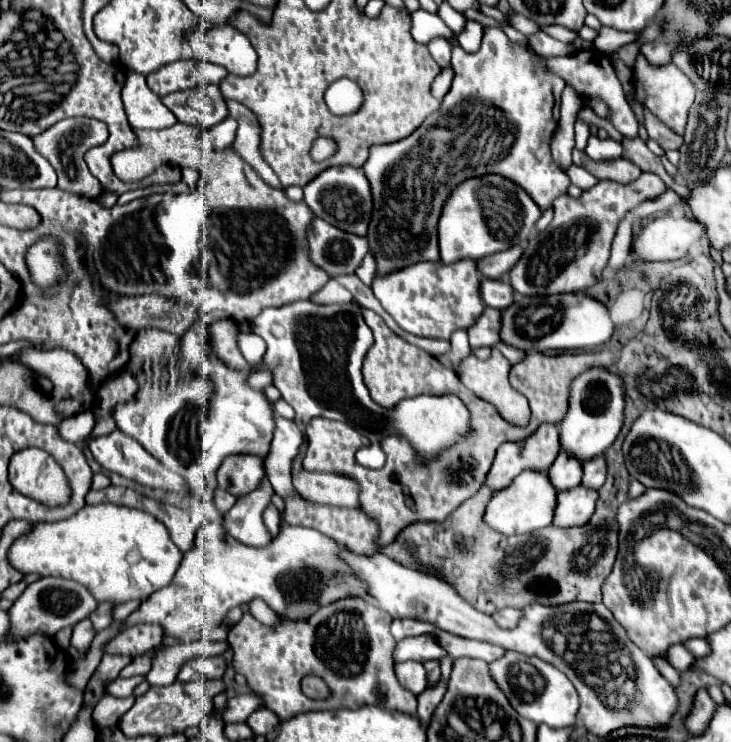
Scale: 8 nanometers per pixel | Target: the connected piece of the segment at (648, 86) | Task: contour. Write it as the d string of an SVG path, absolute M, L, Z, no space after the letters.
M638 55L634 63L634 77L636 77L634 87L636 87L638 103L646 105L674 133L684 135L688 111L694 103L694 93L696 93L696 87L692 85L692 81L682 71L678 71L674 63L668 63L666 67L652 67L642 55Z

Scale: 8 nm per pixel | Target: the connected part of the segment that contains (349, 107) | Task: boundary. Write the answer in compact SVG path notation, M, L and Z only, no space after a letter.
M341 78L330 85L324 95L329 111L334 115L354 113L362 105L362 91L348 78Z

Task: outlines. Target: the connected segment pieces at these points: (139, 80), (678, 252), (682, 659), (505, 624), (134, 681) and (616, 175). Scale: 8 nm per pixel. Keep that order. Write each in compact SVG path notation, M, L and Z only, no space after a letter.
M128 69L126 73L122 101L134 129L168 129L176 123L174 113L170 113L160 97L148 89L146 79L136 71Z
M664 213L648 223L632 245L632 261L670 261L688 255L690 247L700 247L706 225L686 215Z
M672 645L666 651L666 661L676 669L676 671L686 671L690 667L690 663L694 663L694 657L682 647L682 645Z
M500 609L500 611L496 611L494 615L492 615L492 619L498 623L498 627L502 627L502 629L510 629L510 627L516 627L516 623L518 623L518 619L520 619L520 611L518 609Z
M134 675L134 677L128 677L128 679L122 679L122 677L118 677L118 679L114 679L112 683L108 683L108 693L110 695L114 695L114 697L130 697L132 695L132 689L138 685L138 683L142 683L146 677L144 675Z
M574 149L572 159L574 159L576 165L588 169L596 179L614 179L618 183L632 183L642 173L632 161L628 161L624 157L610 159L610 161L594 161L586 155L586 151Z

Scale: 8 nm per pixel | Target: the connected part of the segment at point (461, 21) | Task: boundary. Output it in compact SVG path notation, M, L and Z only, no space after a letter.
M442 3L440 5L440 9L438 9L438 15L440 15L440 19L454 31L454 35L460 35L462 31L464 31L464 27L466 27L466 17L464 17L464 13L458 13L456 9L452 9L448 3Z

